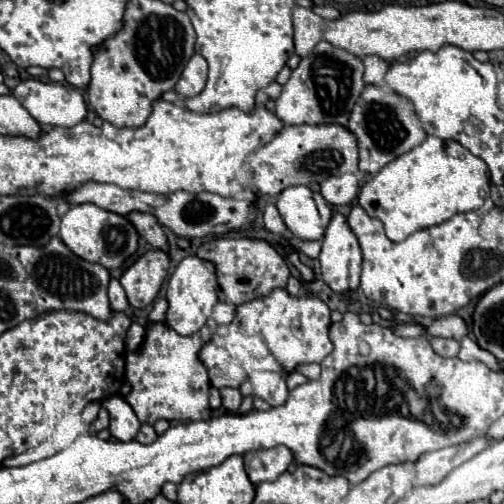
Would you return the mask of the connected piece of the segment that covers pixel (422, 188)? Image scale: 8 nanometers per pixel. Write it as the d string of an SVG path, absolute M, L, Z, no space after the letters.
M427 136L419 146L389 162L359 192L359 204L383 222L387 238L401 242L417 230L437 226L455 214L481 210L489 196L487 164L455 140Z

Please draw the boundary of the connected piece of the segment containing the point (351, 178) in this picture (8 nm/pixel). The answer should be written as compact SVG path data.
M343 174L343 176L331 176L321 184L321 196L333 204L349 204L359 192L359 182L355 174Z

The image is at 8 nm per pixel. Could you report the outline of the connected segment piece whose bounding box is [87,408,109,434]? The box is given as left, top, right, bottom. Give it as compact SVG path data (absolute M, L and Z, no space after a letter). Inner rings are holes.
M101 408L99 410L99 414L97 414L97 418L89 424L89 428L87 428L87 434L97 434L97 432L101 432L103 428L107 428L109 426L109 416L107 416L107 410L105 408Z

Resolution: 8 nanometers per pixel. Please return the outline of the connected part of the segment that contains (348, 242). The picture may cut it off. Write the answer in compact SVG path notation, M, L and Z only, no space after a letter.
M333 214L319 254L321 276L325 284L337 294L351 294L359 288L361 252L347 220L341 214Z

